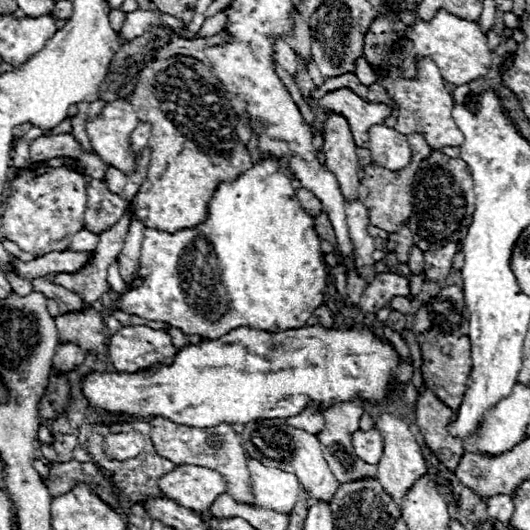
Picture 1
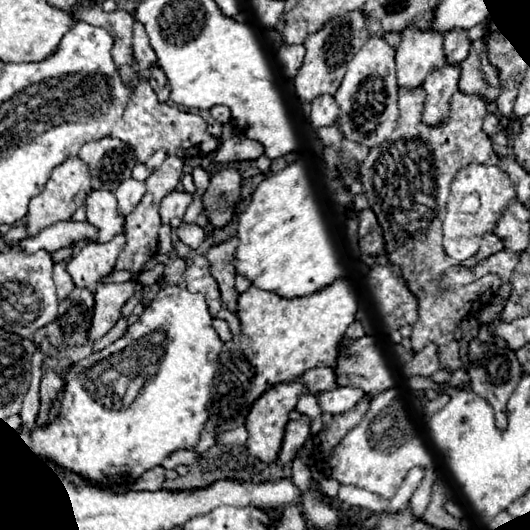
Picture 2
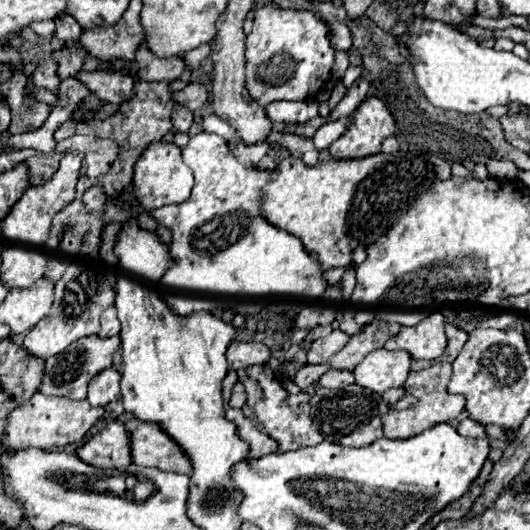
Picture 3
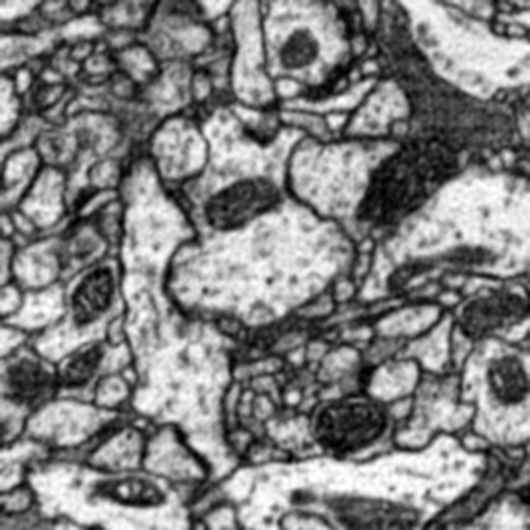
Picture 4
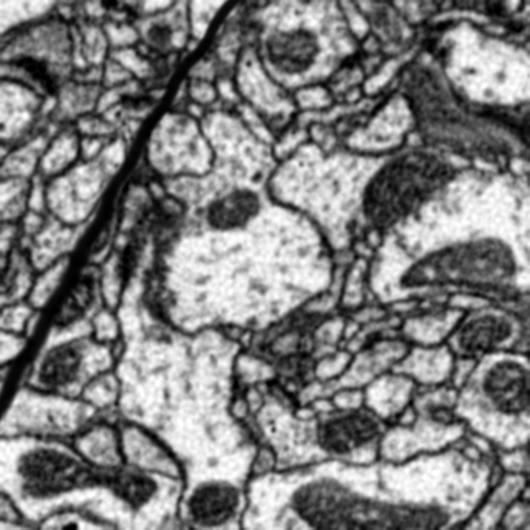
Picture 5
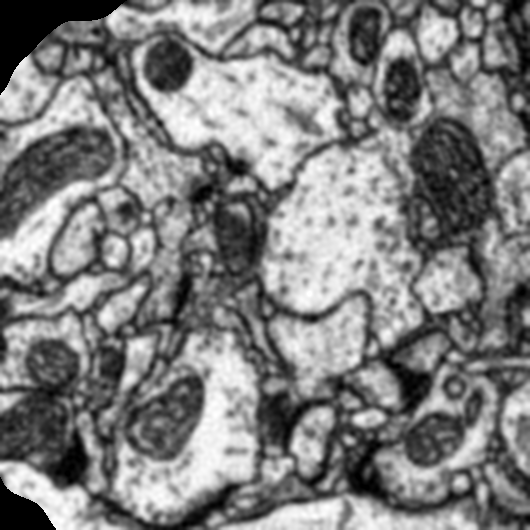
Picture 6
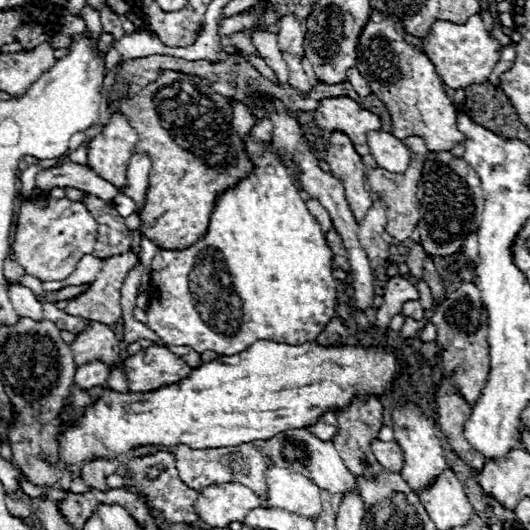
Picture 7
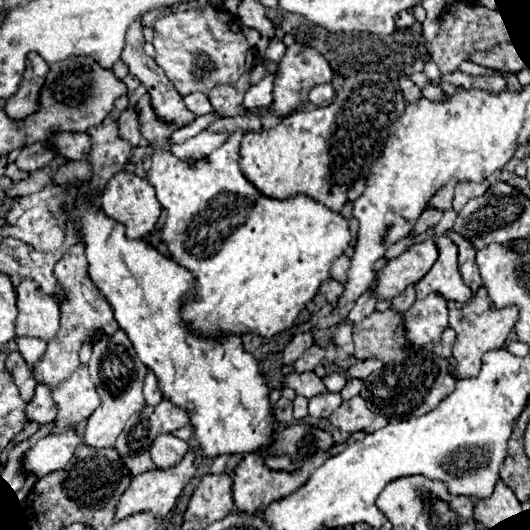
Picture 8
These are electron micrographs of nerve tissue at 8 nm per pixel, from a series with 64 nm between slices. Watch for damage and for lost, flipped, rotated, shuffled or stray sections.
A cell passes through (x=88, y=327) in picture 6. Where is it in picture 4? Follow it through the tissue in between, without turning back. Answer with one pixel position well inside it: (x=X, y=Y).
(x=462, y=346)

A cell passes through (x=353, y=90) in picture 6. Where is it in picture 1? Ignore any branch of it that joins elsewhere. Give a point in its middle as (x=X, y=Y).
(x=311, y=419)

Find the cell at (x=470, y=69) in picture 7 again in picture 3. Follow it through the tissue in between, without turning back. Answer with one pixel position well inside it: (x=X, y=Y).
(x=501, y=385)

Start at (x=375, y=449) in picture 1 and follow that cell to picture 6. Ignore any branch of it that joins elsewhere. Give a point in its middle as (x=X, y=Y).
(x=316, y=57)

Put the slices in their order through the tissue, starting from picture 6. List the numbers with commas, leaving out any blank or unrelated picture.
6, 2, 5, 3, 4, 8, 1, 7

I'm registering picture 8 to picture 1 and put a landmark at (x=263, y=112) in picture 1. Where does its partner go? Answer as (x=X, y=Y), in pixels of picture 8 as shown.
(x=396, y=185)

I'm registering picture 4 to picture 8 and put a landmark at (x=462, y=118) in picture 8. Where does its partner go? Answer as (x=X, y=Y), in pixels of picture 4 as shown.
(x=516, y=206)

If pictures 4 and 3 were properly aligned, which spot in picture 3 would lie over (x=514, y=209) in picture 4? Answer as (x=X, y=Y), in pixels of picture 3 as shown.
(x=501, y=223)

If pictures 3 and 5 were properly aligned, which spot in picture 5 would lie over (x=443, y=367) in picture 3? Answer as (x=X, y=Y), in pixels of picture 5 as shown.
(x=450, y=389)

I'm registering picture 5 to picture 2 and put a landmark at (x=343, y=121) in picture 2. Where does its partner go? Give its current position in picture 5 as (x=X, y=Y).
(x=91, y=312)

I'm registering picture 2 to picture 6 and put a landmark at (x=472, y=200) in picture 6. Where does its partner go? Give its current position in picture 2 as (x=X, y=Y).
(x=422, y=216)

